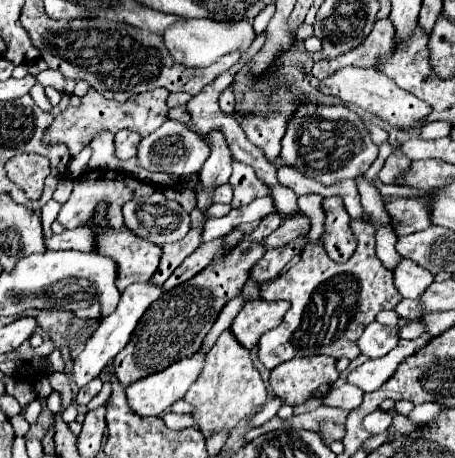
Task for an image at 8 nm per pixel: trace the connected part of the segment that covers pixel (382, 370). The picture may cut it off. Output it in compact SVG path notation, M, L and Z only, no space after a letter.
M422 335L420 339L414 339L414 341L398 341L398 345L388 355L378 357L378 359L368 359L366 363L350 371L346 381L350 385L360 387L362 391L376 391L382 383L386 383L394 375L402 359L422 349L430 339L432 339L430 335Z

